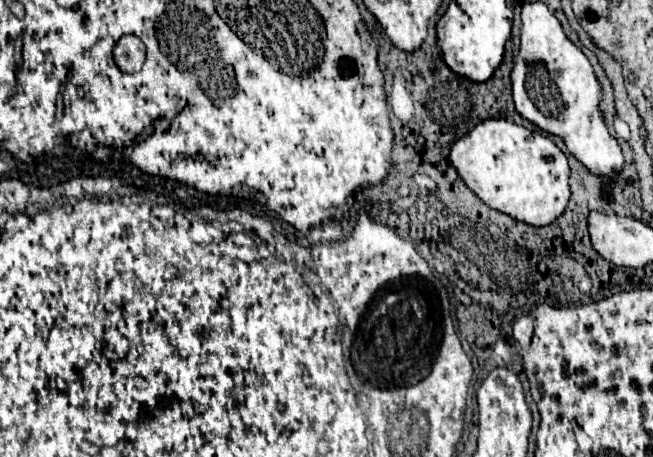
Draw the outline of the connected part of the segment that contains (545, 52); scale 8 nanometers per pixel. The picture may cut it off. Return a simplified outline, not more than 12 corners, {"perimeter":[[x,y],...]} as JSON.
{"perimeter":[[543,2],[521,10],[517,112],[593,174],[623,154],[587,56]]}

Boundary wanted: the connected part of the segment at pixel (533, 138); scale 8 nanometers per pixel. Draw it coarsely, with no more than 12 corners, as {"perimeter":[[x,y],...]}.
{"perimeter":[[503,118],[451,144],[461,180],[531,226],[569,202],[565,154]]}

